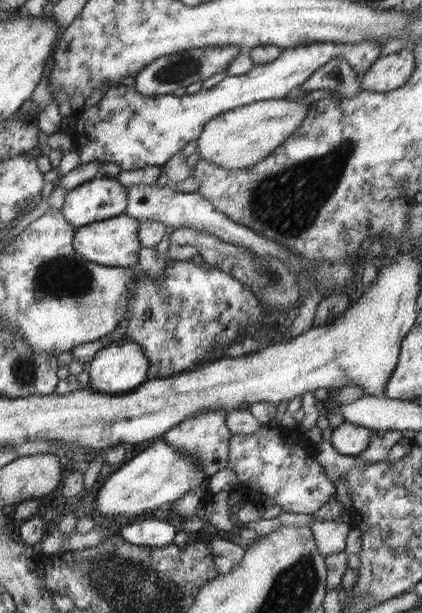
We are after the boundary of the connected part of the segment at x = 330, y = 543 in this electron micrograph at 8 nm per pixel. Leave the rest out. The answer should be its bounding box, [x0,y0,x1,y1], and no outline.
[310,520,350,557]

